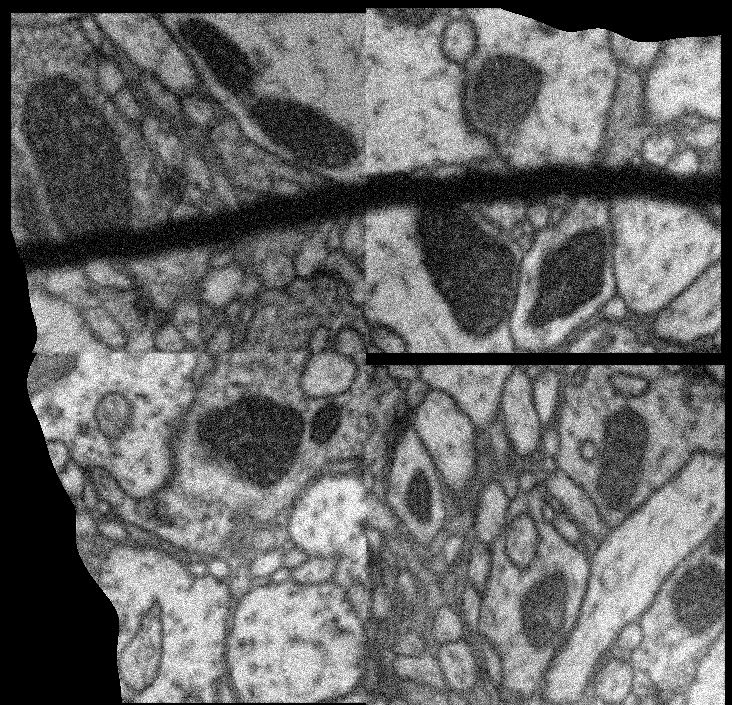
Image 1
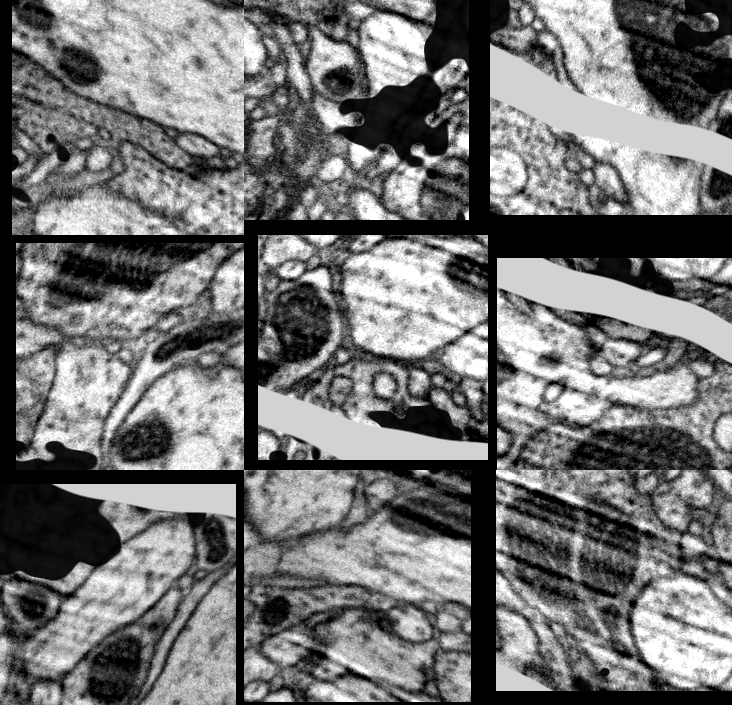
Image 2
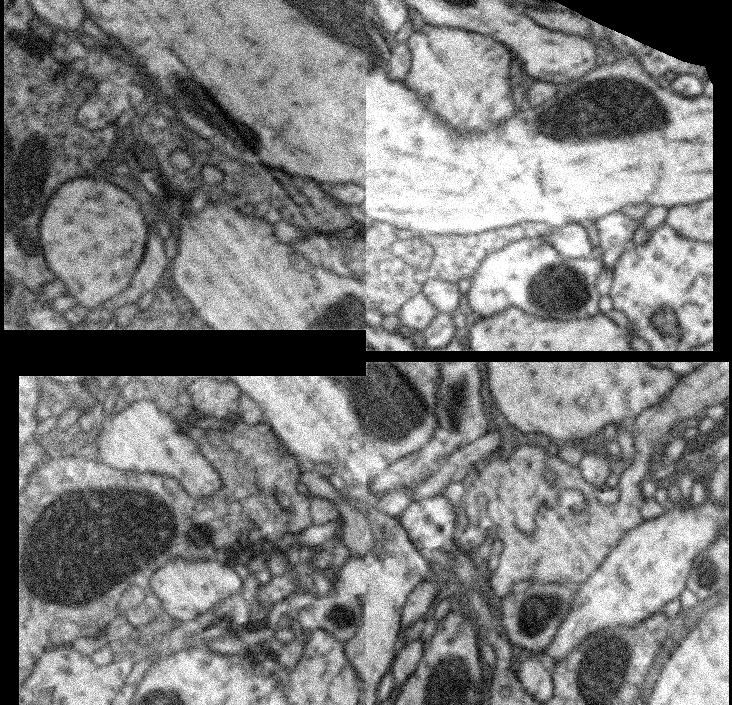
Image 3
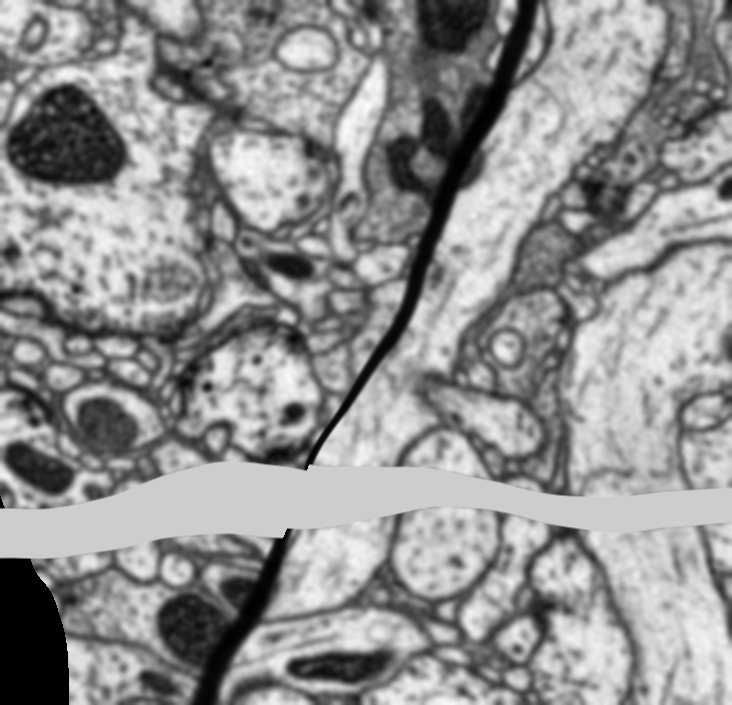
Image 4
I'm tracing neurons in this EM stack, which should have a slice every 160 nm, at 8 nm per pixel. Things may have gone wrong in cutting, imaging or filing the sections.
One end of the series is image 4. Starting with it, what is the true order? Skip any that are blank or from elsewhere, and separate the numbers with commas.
4, 3, 2, 1

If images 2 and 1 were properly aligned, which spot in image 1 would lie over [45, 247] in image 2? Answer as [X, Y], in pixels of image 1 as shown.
[130, 473]

